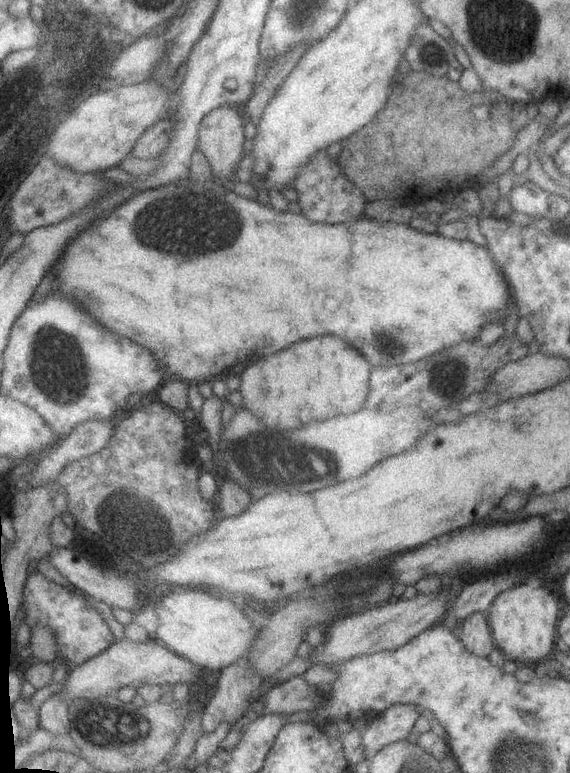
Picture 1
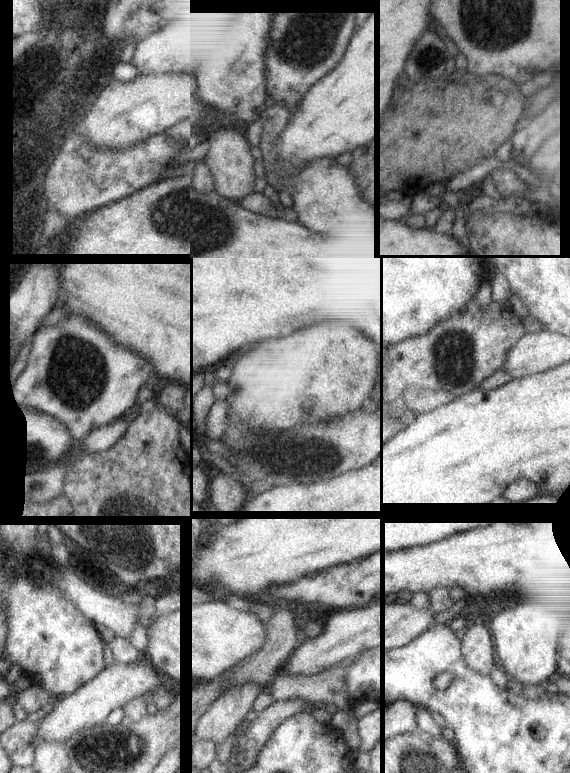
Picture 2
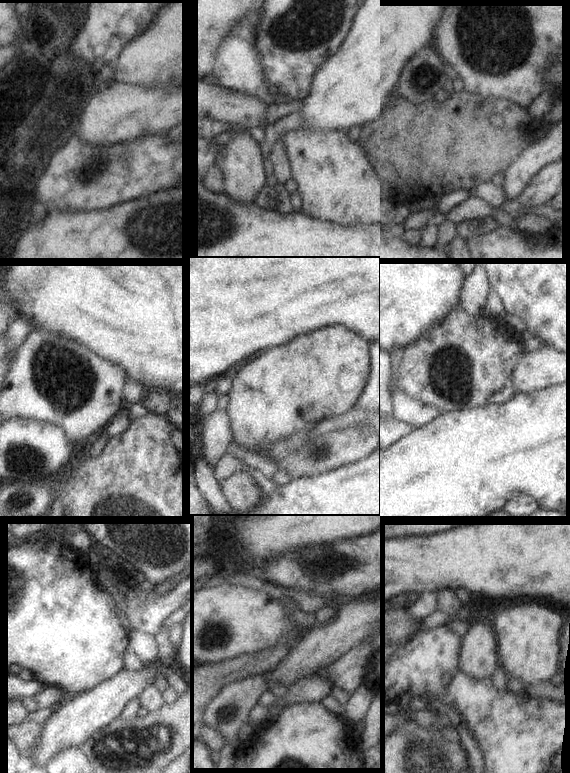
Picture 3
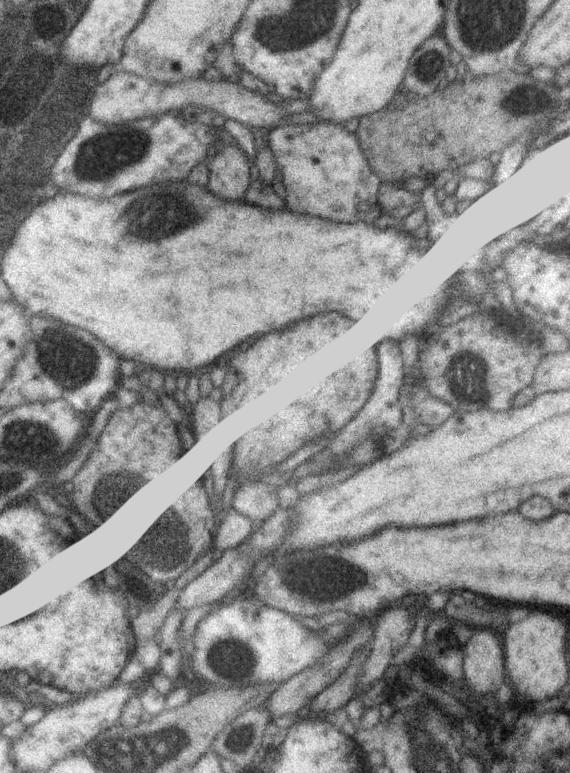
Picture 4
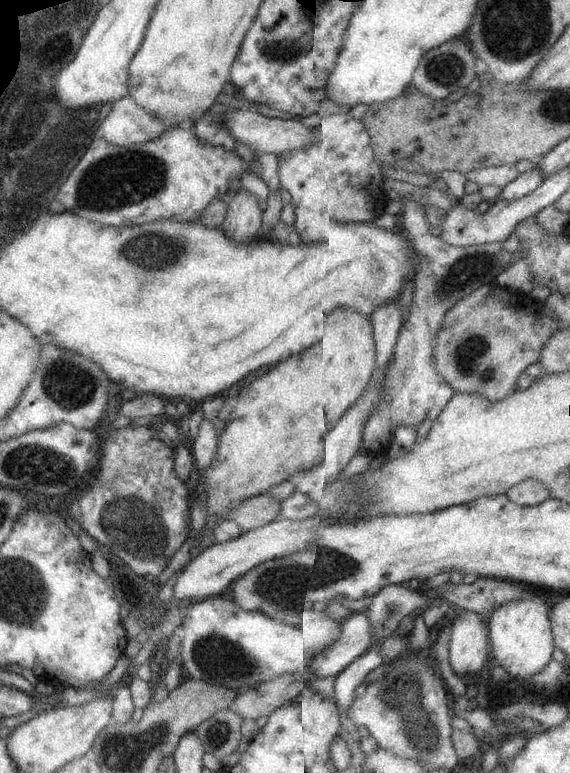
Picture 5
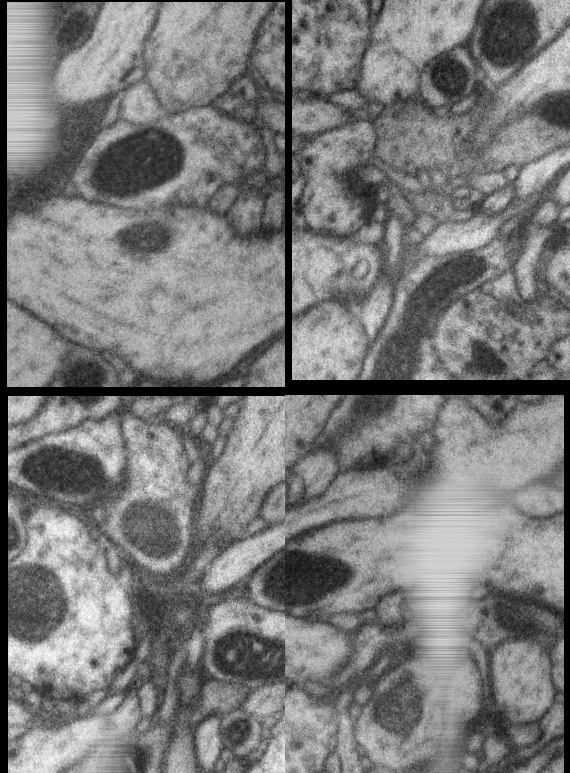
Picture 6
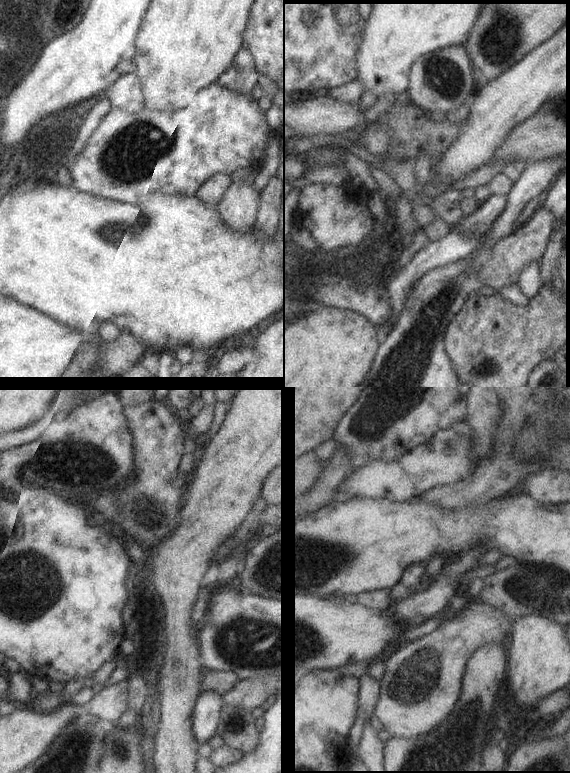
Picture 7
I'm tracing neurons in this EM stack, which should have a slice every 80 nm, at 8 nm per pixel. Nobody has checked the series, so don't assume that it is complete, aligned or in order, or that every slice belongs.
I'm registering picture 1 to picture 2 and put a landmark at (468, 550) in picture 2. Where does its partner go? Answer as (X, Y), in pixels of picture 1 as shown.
(463, 542)

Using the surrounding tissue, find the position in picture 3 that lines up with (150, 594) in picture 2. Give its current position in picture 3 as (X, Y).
(173, 590)

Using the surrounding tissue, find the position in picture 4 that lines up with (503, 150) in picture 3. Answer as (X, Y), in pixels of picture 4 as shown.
(498, 126)

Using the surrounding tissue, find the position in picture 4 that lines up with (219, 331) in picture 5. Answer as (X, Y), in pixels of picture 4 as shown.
(205, 294)

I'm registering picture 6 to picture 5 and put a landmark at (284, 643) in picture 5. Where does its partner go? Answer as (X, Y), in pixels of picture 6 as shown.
(285, 635)

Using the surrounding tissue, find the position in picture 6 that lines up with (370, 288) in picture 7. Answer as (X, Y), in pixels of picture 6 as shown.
(359, 280)

